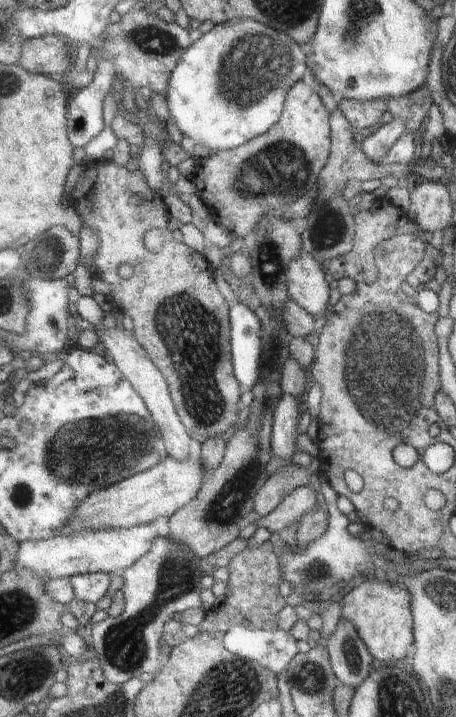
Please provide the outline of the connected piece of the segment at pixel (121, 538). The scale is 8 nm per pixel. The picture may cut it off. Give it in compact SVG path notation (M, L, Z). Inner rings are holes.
M150 523L132 529L119 528L96 532L84 530L74 536L60 535L48 539L29 540L21 543L16 570L28 568L50 579L74 578L81 574L99 572L121 574L146 556L156 536L158 536L156 527Z

